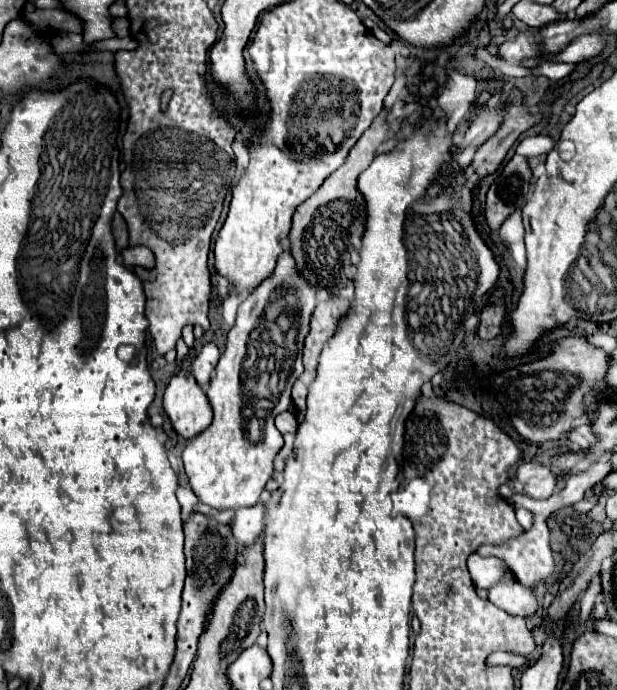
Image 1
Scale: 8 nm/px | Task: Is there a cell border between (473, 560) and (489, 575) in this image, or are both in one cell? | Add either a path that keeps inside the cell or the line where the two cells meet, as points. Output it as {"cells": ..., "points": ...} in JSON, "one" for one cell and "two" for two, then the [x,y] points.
{"cells":"one","points":[[480,570]]}

